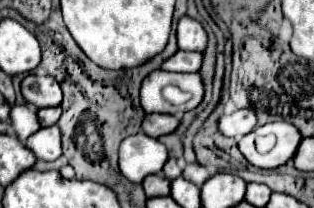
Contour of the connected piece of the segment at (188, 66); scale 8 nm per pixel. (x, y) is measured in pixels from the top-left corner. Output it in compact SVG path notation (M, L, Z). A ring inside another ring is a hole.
M176 51L170 59L162 63L162 71L182 71L182 73L194 73L200 69L202 63L202 53L186 53L186 51Z

